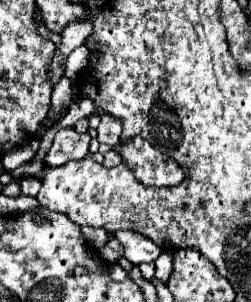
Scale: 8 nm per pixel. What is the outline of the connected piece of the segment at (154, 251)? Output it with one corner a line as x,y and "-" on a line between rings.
119,230
119,232
115,232
115,238
123,246
123,256
127,260
131,260
131,264
135,264
135,266
139,266
143,262
155,262
157,256
161,254
161,248
155,246
155,242
143,234
137,234
131,230

